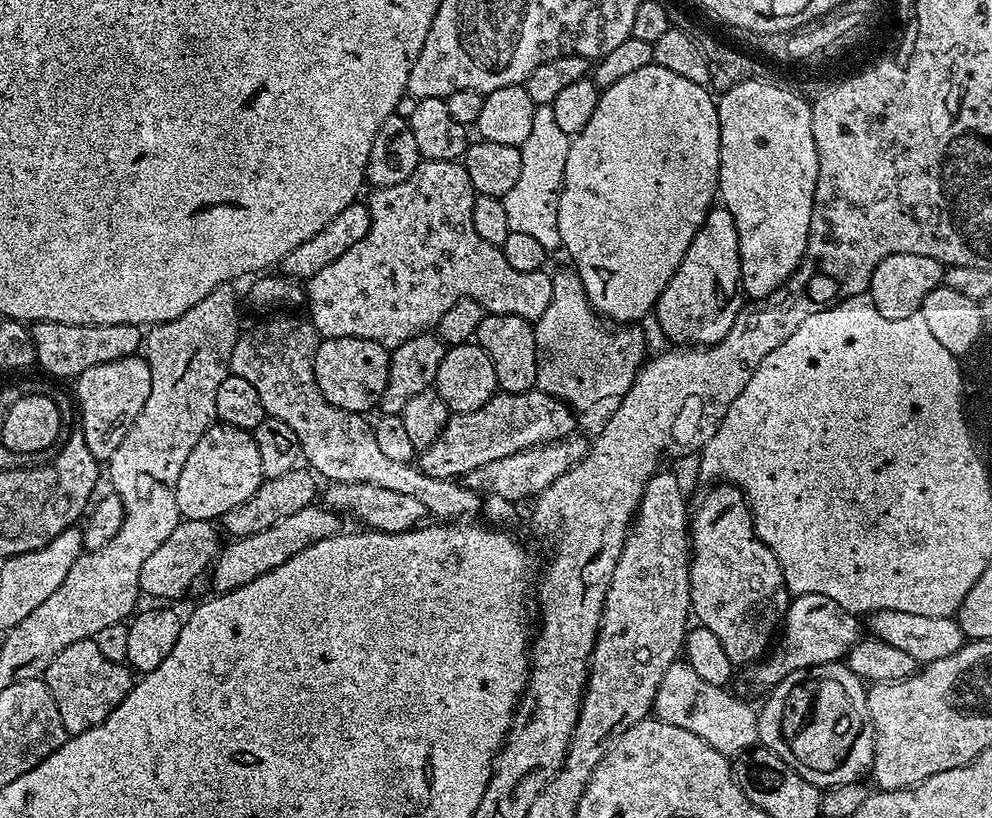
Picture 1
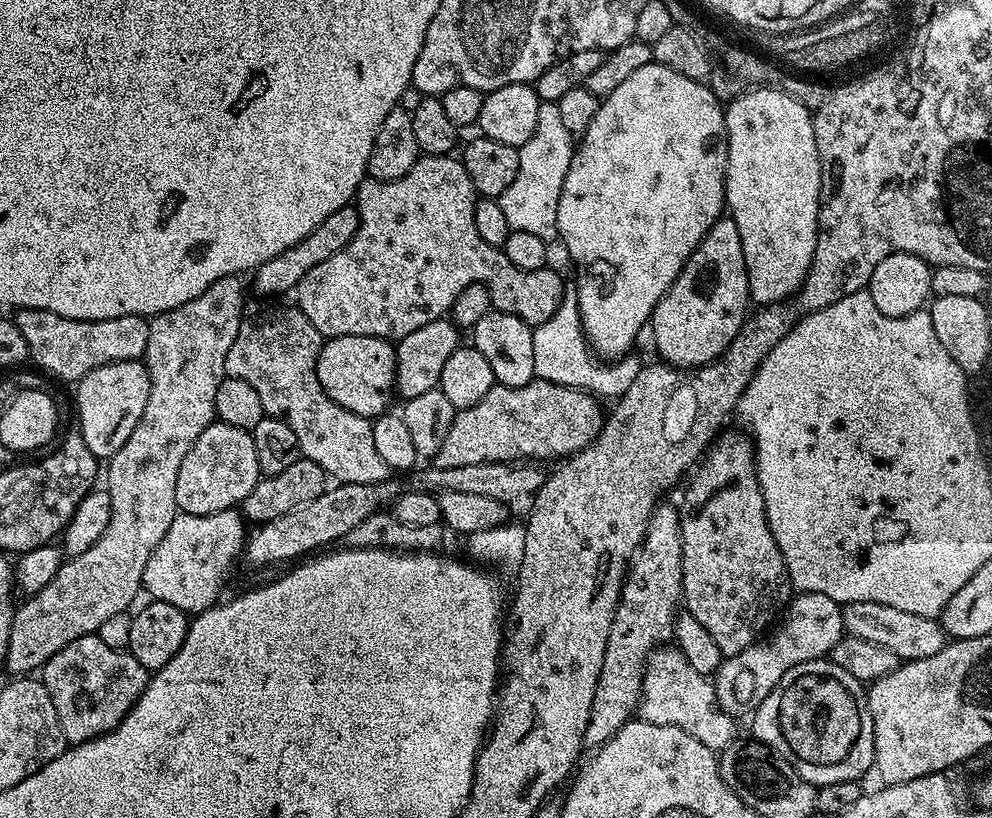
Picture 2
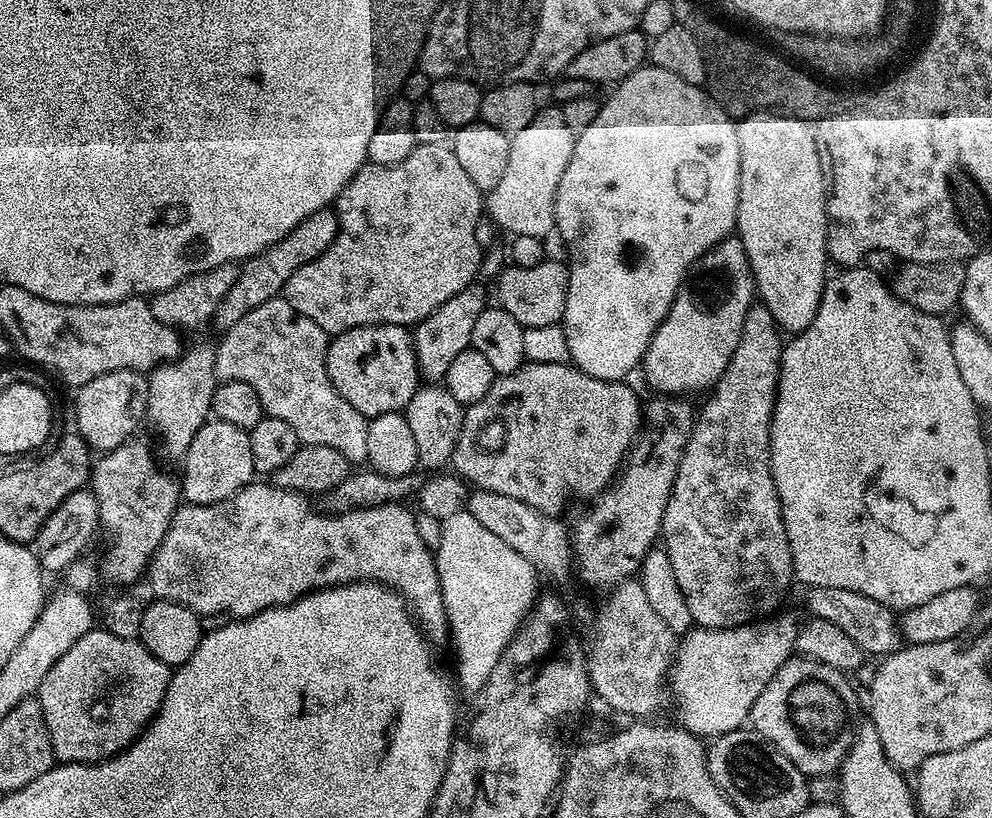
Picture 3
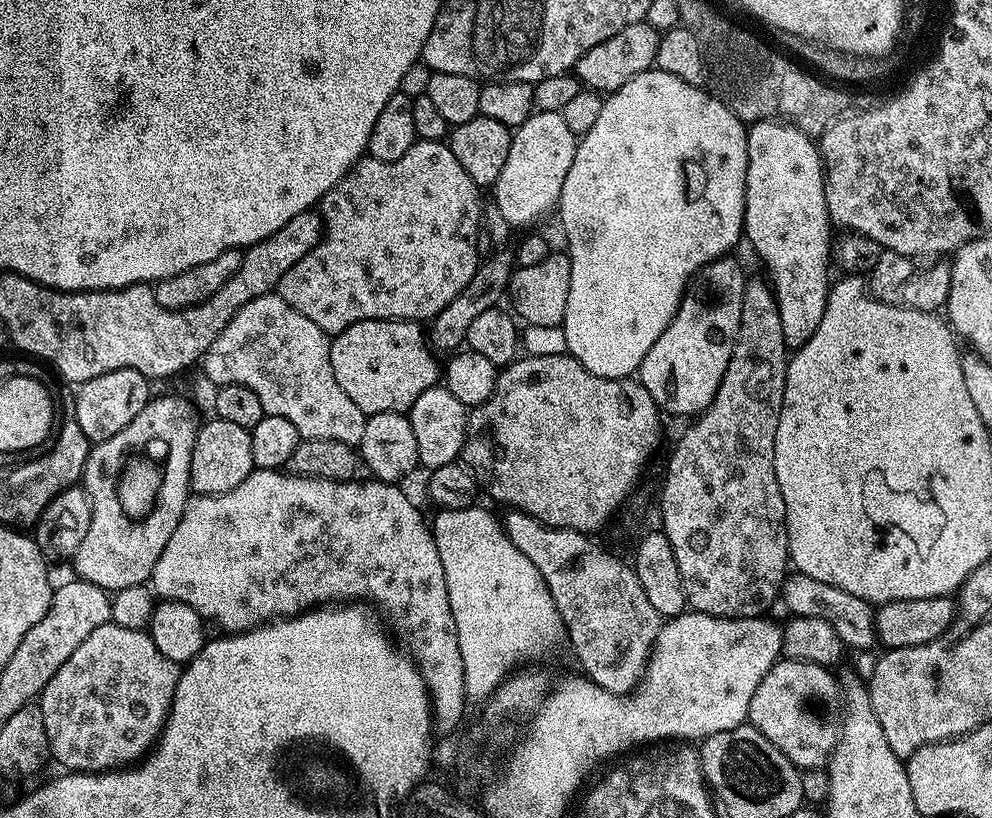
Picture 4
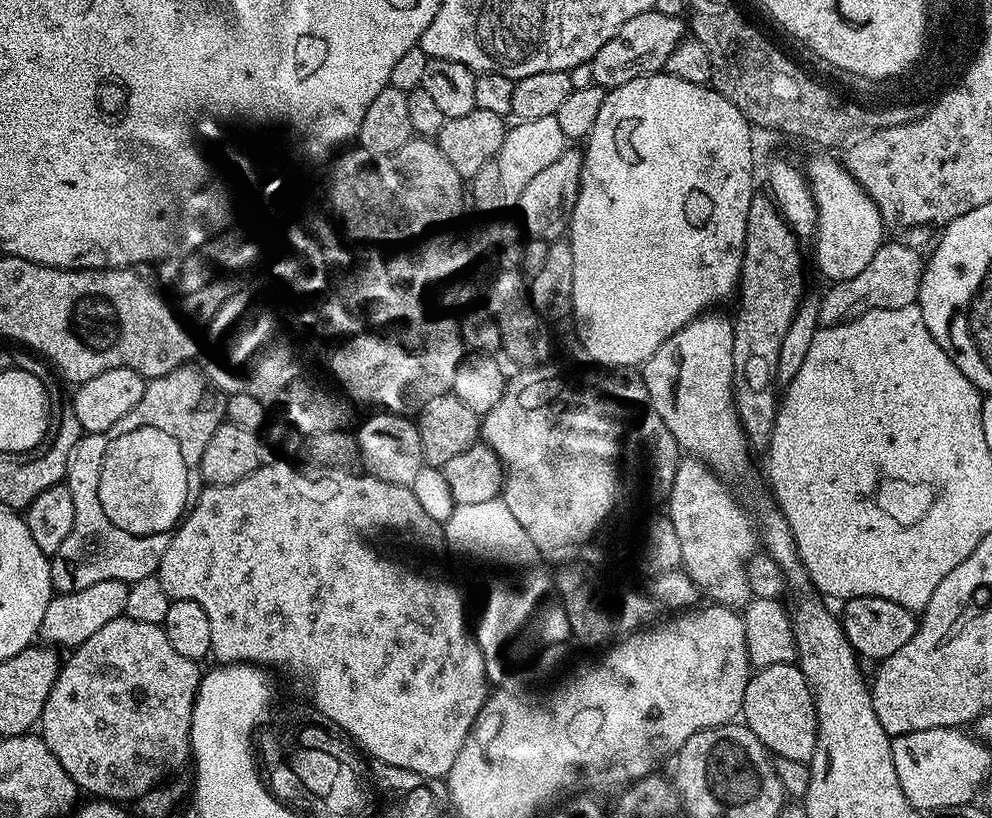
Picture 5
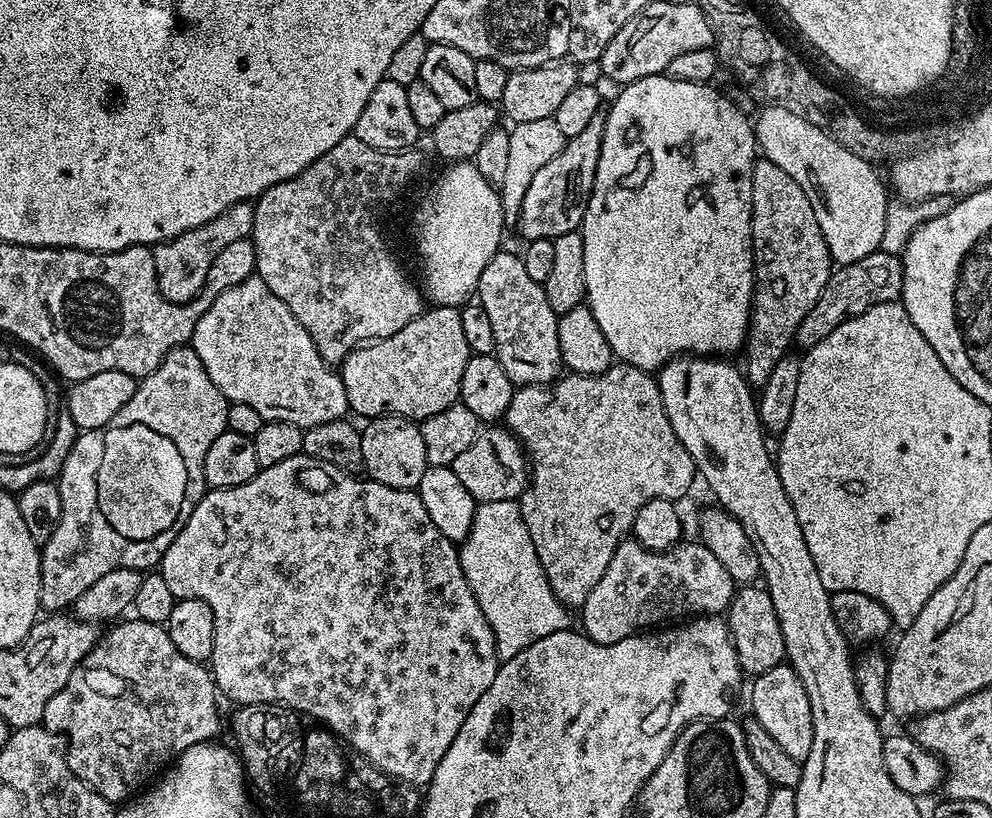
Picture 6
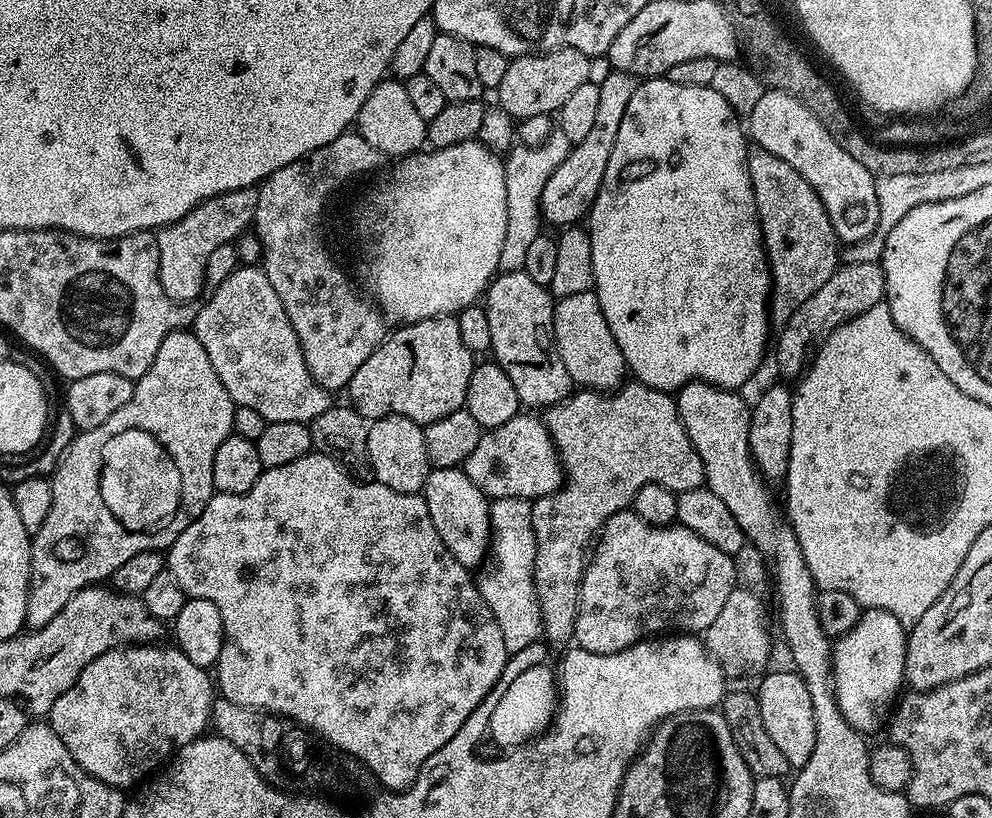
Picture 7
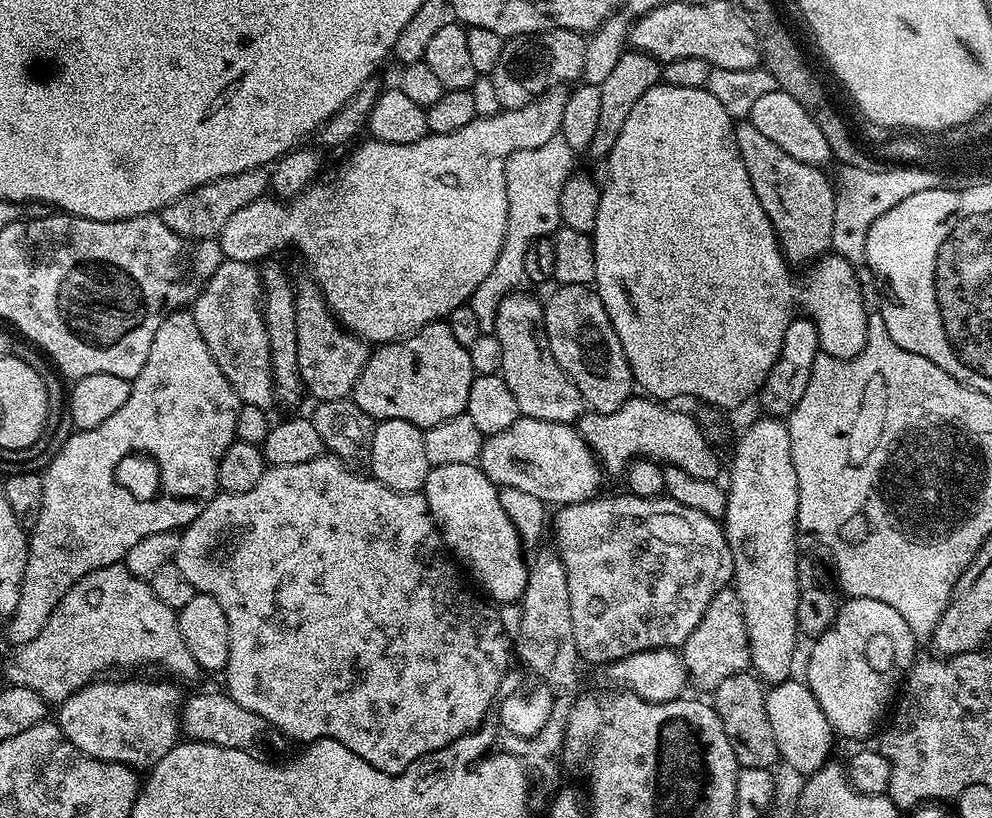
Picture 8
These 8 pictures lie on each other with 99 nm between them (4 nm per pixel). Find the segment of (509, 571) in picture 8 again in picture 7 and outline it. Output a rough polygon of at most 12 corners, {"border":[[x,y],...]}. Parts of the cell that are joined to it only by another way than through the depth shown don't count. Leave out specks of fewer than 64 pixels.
{"border":[[460,468],[422,489],[438,538],[469,570],[490,552],[489,497]]}

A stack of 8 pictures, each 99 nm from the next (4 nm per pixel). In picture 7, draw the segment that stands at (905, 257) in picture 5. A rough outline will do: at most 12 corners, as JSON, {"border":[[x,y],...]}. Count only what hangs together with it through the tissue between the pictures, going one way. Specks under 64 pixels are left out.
{"border":[[875,259],[841,263],[775,337],[799,377],[840,324],[885,299]]}

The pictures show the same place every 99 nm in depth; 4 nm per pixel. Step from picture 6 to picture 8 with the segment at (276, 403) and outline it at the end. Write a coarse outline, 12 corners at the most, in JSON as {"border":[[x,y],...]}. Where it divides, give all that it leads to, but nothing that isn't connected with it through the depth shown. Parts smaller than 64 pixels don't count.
{"border":[[224,259],[190,311],[241,404],[271,409],[257,269]]}

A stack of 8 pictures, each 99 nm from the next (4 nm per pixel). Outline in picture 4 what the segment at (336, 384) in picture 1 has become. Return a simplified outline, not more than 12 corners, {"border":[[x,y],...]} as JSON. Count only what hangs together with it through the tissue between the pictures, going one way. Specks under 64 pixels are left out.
{"border":[[414,320],[331,337],[358,410],[407,413],[442,368]]}

